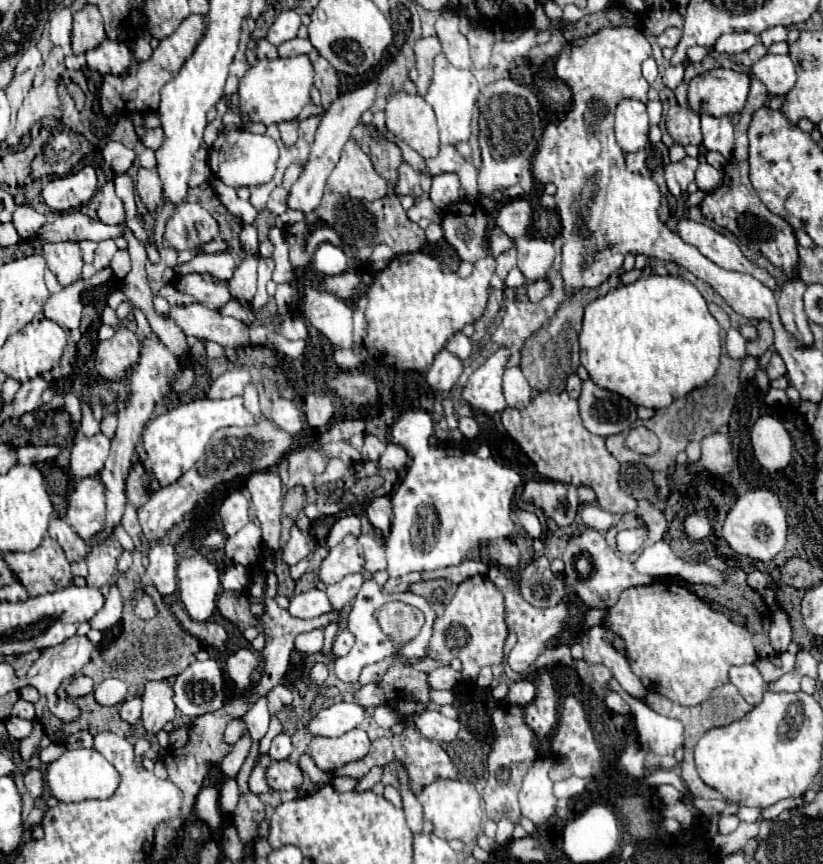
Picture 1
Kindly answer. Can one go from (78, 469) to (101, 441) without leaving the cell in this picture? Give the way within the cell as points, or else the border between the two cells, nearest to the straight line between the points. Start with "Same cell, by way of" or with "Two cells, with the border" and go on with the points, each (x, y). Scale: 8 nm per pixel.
Same cell, by way of (103, 451)

